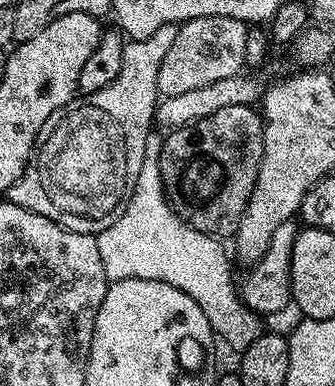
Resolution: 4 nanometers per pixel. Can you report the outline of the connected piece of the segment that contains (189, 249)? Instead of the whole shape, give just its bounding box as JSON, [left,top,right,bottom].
[97,134,264,354]

